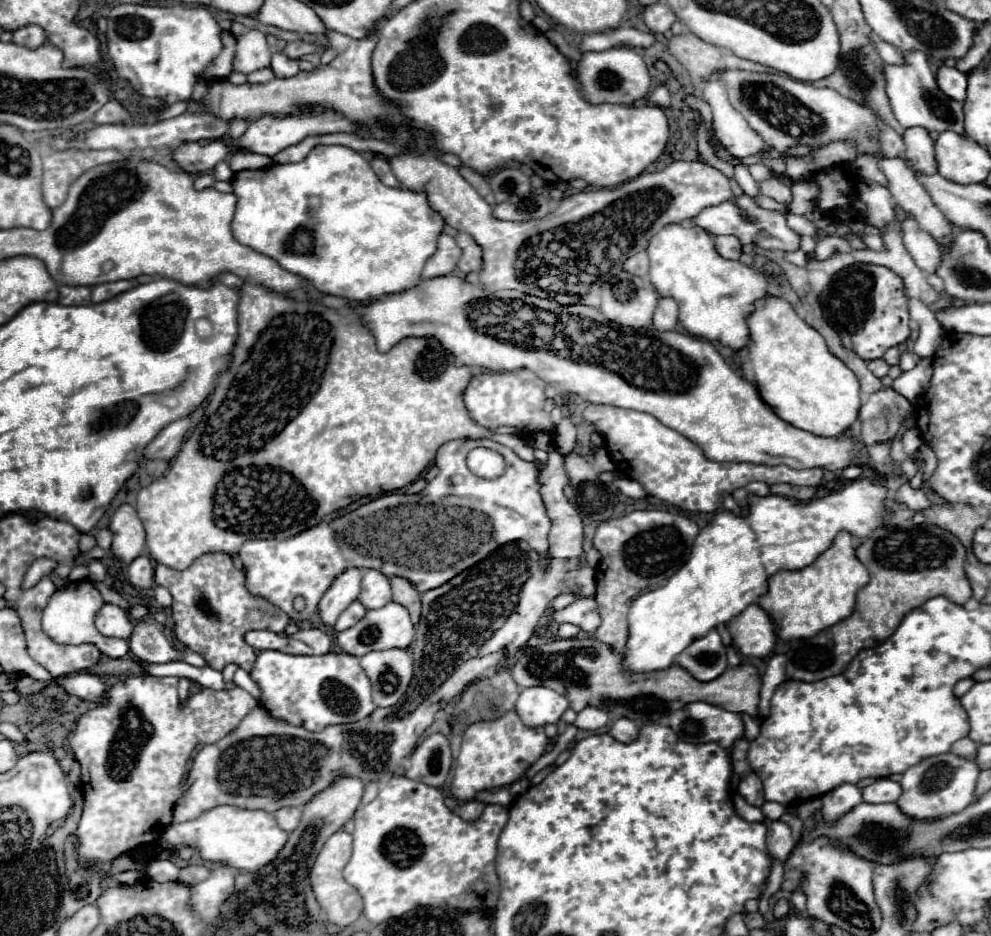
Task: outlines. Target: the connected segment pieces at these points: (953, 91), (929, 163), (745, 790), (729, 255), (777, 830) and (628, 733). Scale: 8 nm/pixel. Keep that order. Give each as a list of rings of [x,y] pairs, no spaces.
[[[945,64],[939,66],[937,70],[937,84],[943,94],[947,94],[953,100],[963,102],[965,100],[965,90],[967,90],[967,74],[959,72],[957,68],[949,68]]]
[[[907,128],[903,140],[909,154],[909,166],[917,166],[917,170],[937,170],[937,166],[933,166],[933,140],[925,128]]]
[[[747,774],[741,778],[739,786],[737,786],[739,794],[753,806],[761,808],[765,804],[765,796],[763,796],[763,782],[757,774]]]
[[[715,236],[715,248],[727,260],[739,260],[741,256],[741,242],[737,236]]]
[[[781,820],[771,822],[771,826],[767,830],[767,848],[769,848],[771,858],[777,858],[777,860],[785,862],[785,858],[793,850],[791,828],[789,828],[787,822],[781,822]]]
[[[617,718],[617,720],[611,724],[609,734],[611,734],[615,740],[623,742],[623,744],[633,742],[633,720],[629,720],[629,718]]]

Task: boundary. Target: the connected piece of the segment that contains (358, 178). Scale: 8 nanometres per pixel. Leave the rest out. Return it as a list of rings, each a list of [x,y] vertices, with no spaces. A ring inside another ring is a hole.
[[[315,146],[305,160],[295,162],[295,164],[271,164],[263,170],[241,170],[233,176],[231,180],[233,184],[233,192],[237,196],[237,212],[233,218],[233,234],[235,238],[253,248],[255,252],[261,252],[269,258],[273,258],[281,268],[285,268],[291,274],[301,276],[303,280],[307,280],[315,290],[319,290],[321,294],[329,294],[329,296],[339,296],[345,300],[357,300],[357,302],[365,302],[365,300],[375,300],[379,296],[385,294],[395,294],[401,290],[407,290],[409,286],[417,286],[417,282],[421,282],[421,270],[429,258],[429,254],[433,254],[433,250],[437,248],[437,234],[443,232],[443,224],[441,218],[437,218],[437,214],[433,214],[433,210],[429,210],[427,198],[421,192],[413,192],[407,188],[389,188],[385,186],[371,170],[369,160],[363,158],[359,152],[347,148],[347,146]]]

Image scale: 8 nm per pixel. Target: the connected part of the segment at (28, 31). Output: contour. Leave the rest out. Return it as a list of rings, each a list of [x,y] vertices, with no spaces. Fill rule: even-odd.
[[[35,24],[23,26],[23,28],[19,28],[19,30],[13,32],[13,42],[23,44],[23,46],[29,46],[29,48],[41,46],[41,44],[45,44],[45,40],[47,40],[45,30],[41,26],[35,26]]]

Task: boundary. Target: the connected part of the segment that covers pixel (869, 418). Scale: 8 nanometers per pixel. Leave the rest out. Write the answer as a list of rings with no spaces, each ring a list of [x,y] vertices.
[[[893,388],[871,394],[859,410],[859,418],[863,420],[861,438],[867,444],[891,440],[909,412],[911,402]]]

